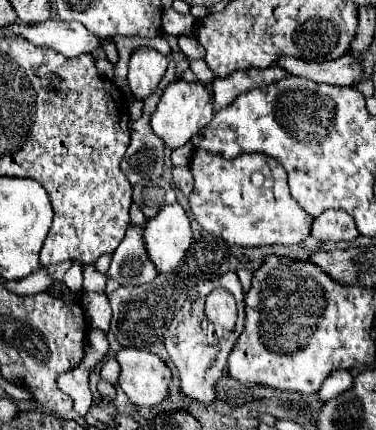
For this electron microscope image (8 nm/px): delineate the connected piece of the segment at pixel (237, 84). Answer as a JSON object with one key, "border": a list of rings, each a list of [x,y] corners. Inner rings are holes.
{"border":[[[269,66],[265,70],[235,70],[233,74],[225,78],[213,80],[213,106],[215,110],[221,110],[223,106],[231,104],[239,94],[269,86],[277,80],[287,78],[287,72],[281,70],[281,66]]]}

